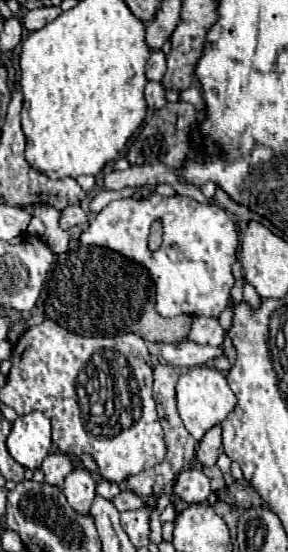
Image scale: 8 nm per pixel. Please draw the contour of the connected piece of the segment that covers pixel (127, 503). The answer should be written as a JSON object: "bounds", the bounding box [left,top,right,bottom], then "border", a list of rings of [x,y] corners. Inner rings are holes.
{"bounds":[111,491,143,511],"border":[[[121,491],[117,497],[111,499],[111,503],[117,507],[117,511],[127,511],[127,509],[137,509],[139,505],[143,505],[143,499],[131,491]]]}

